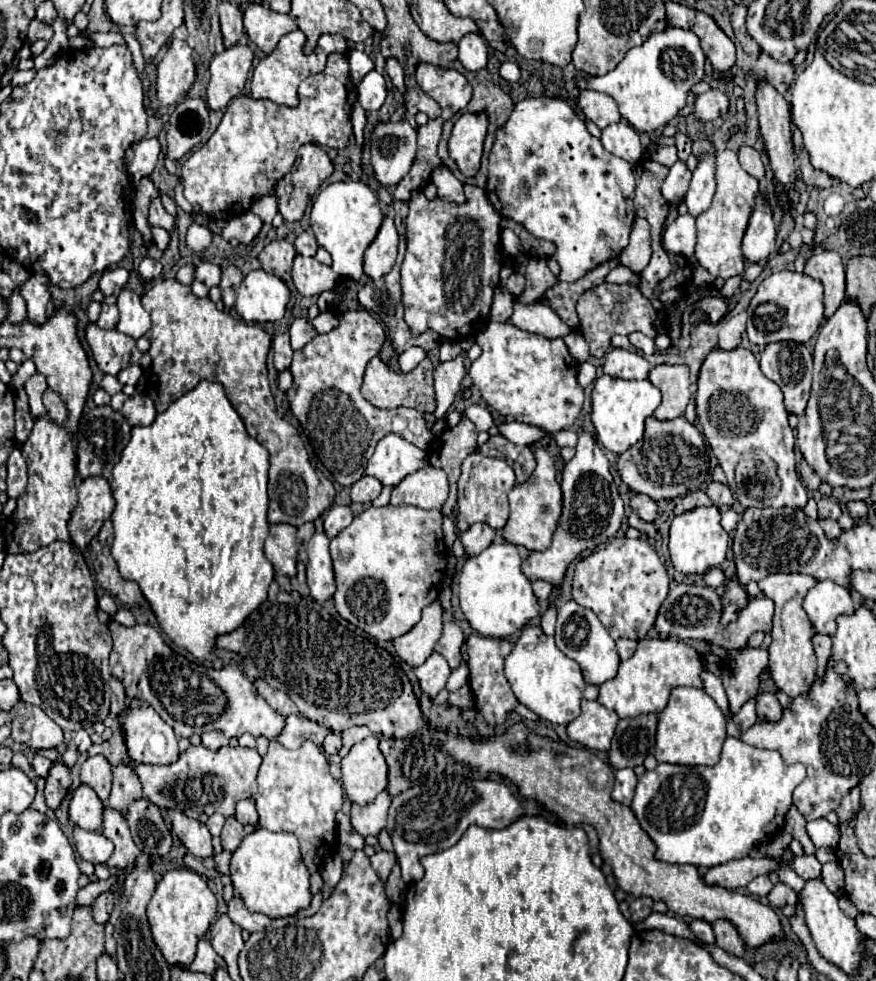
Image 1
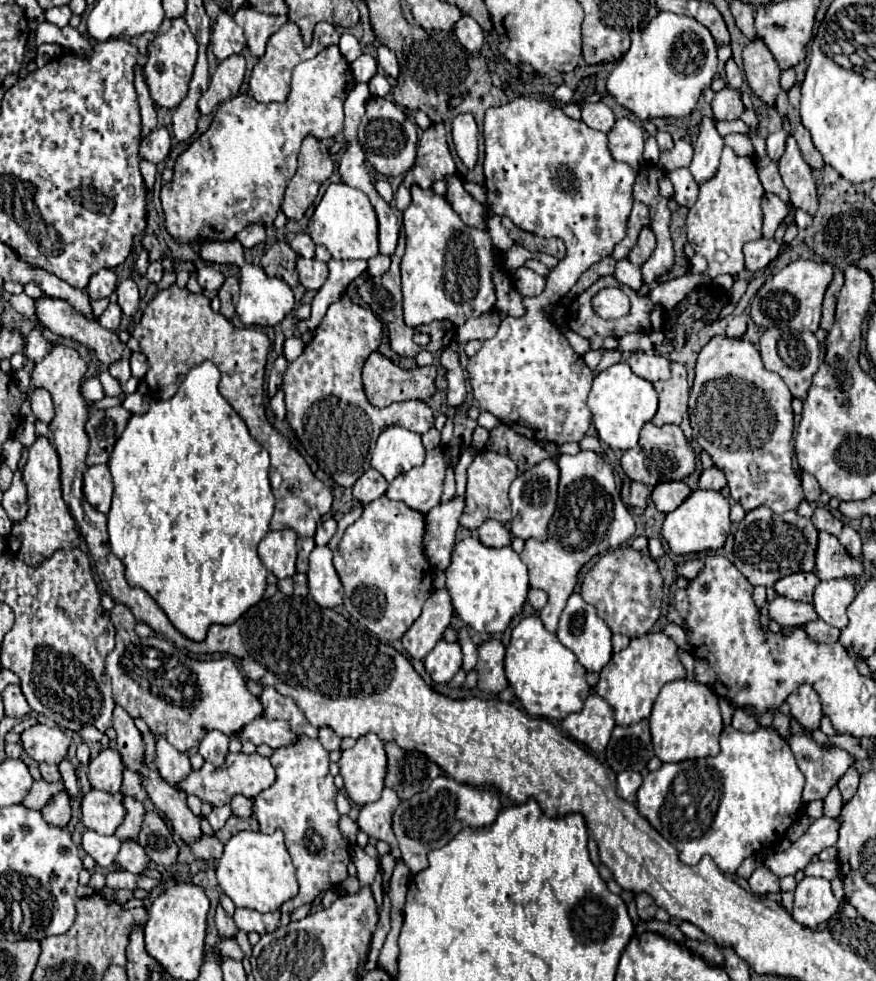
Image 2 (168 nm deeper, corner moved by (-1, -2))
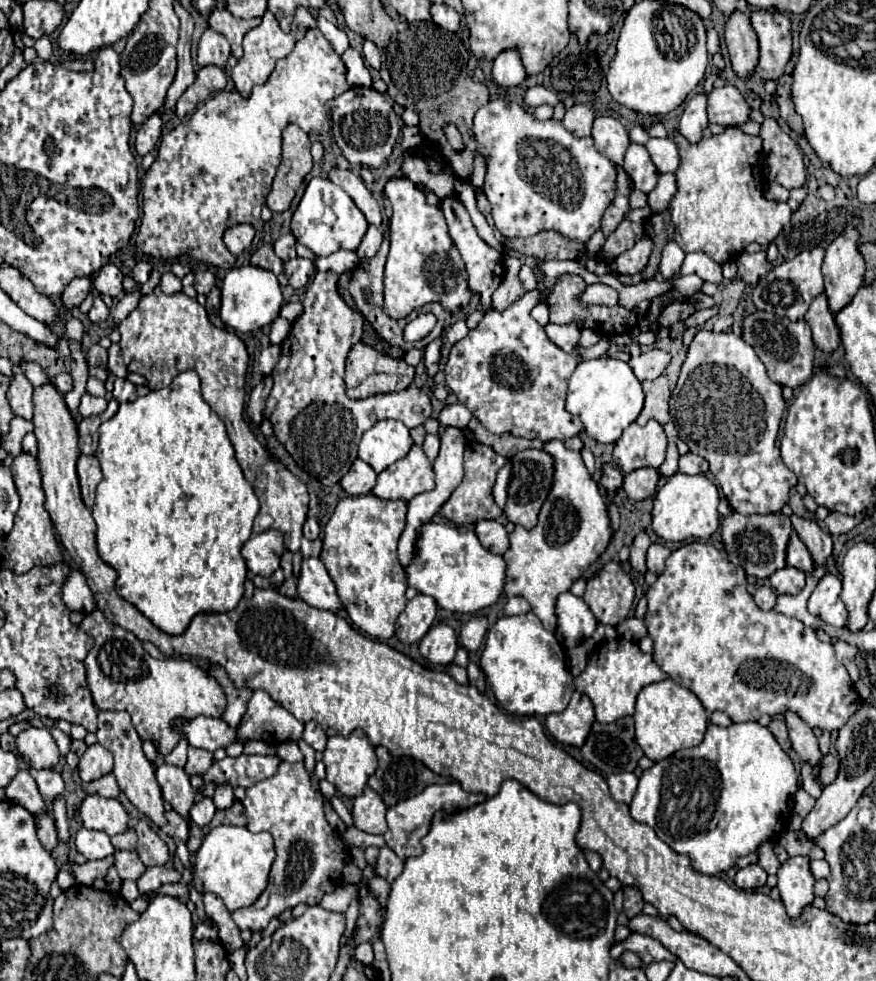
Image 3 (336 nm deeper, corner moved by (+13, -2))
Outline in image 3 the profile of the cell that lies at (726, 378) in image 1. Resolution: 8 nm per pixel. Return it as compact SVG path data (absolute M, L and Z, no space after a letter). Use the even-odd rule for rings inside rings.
M699 331L695 335L687 359L681 367L677 387L673 389L671 395L671 415L675 417L679 437L689 445L689 449L695 455L701 455L709 461L711 473L719 481L723 495L737 513L743 515L779 513L781 507L789 501L789 491L797 485L795 473L787 469L777 447L777 433L783 411L785 411L785 399L781 393L781 385L769 379L767 369L753 351L753 347L749 347L733 331L727 333Z

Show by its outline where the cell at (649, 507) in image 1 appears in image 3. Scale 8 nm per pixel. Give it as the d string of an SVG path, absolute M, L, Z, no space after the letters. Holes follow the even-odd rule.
M605 463L603 465L603 477L601 477L601 485L607 489L607 491L617 491L623 483L623 473L611 465L611 463Z

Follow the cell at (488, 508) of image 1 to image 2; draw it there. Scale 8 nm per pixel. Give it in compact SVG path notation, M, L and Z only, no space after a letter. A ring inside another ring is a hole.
M487 449L479 451L467 469L465 511L459 519L461 527L473 531L487 519L495 519L499 523L509 523L511 521L511 501L507 497L507 491L515 477L517 477L517 465L507 455L499 455L499 453L493 453Z

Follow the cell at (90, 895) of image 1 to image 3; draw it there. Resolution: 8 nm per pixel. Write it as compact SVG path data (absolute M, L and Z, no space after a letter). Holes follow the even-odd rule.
M151 867L143 873L143 877L137 881L137 887L141 893L157 891L165 883L179 883L181 873L173 867Z

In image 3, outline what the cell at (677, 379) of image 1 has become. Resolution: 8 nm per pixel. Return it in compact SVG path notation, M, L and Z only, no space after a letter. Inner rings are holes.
M661 375L653 381L643 381L643 391L645 391L645 407L637 417L639 425L645 425L649 419L657 419L661 425L671 421L669 415L669 383L667 377Z

